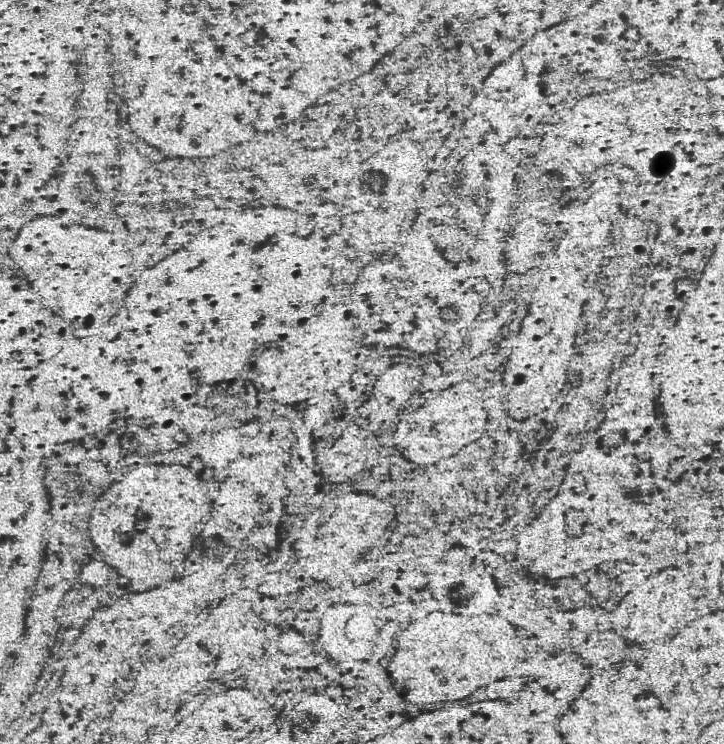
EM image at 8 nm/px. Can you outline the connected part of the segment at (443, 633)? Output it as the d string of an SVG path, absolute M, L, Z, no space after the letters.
M455 610L433 612L405 628L389 662L389 678L393 688L409 704L455 702L503 678L515 662L515 648L517 632L501 620Z

